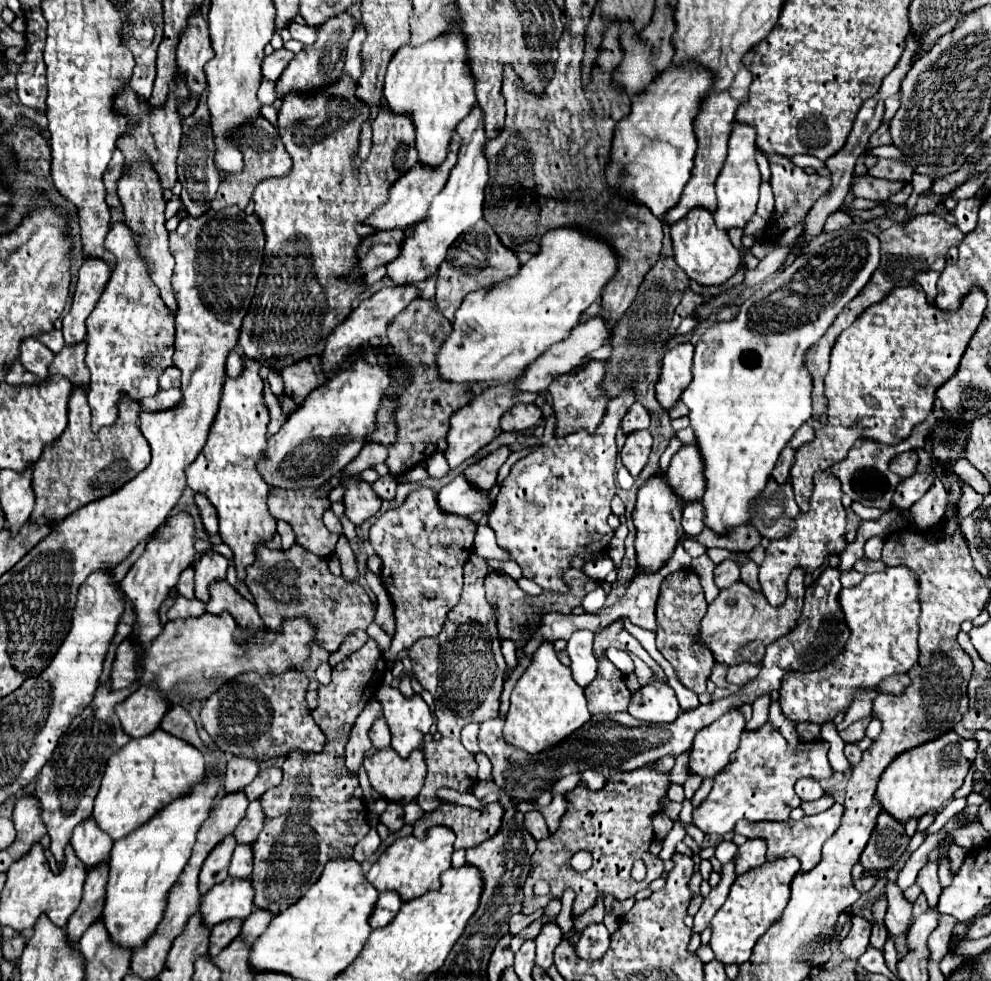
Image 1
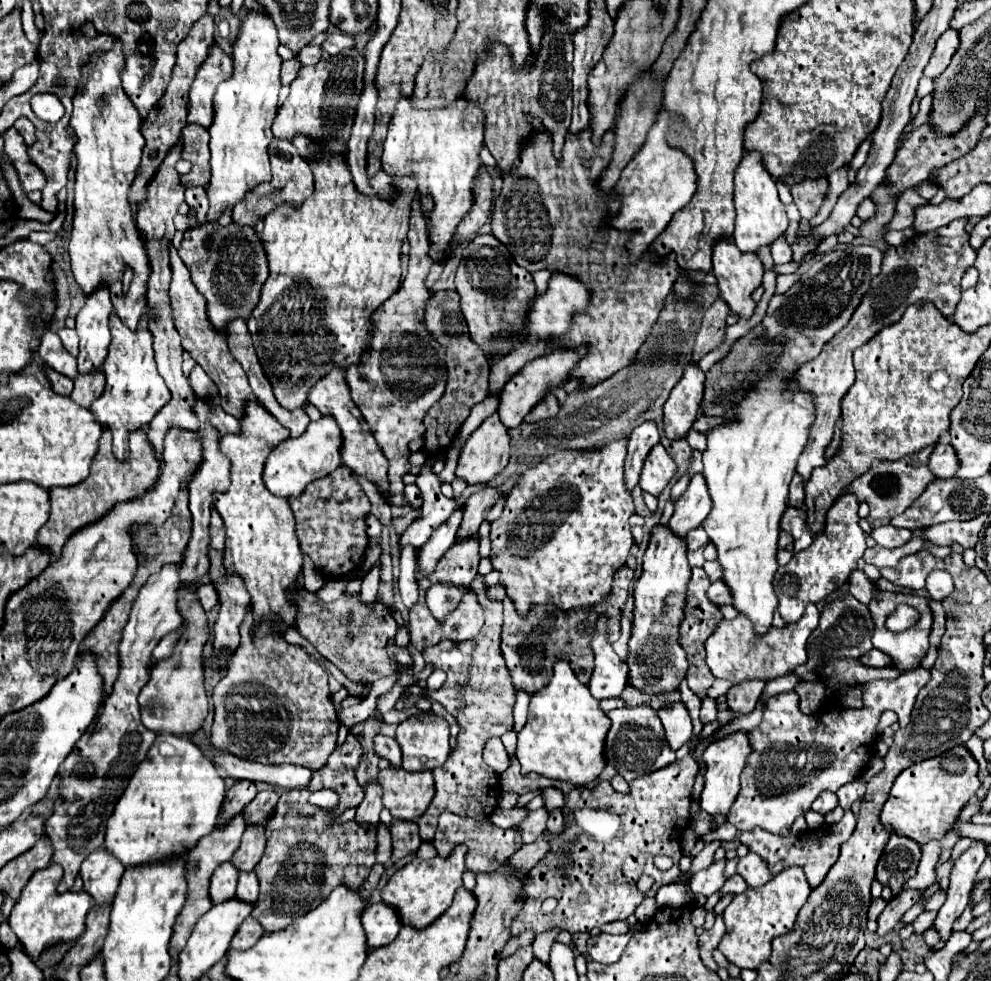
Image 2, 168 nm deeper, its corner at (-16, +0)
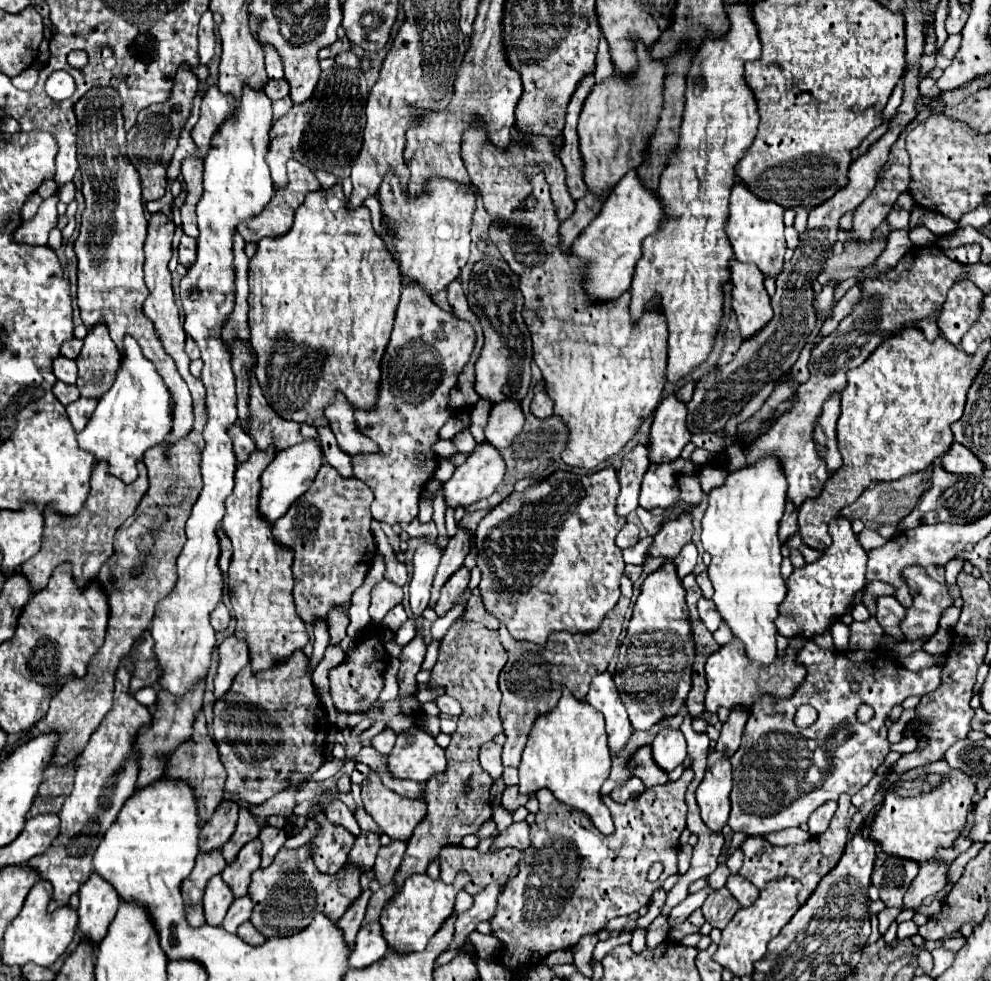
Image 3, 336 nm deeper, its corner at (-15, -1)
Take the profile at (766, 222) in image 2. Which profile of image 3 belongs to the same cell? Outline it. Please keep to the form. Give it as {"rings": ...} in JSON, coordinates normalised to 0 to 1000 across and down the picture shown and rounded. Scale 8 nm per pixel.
{"rings":[[[744,186],[738,194],[738,208],[736,208],[736,228],[734,239],[738,243],[738,251],[742,257],[742,265],[746,267],[760,267],[766,271],[766,275],[772,281],[784,281],[790,271],[790,259],[792,259],[792,243],[790,243],[790,212],[784,206],[774,206],[768,202],[762,202],[750,190],[750,186]]]}

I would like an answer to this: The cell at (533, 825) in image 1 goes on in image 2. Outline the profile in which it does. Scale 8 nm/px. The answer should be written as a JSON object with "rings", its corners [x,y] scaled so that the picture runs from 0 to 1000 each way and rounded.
{"rings":[[[551,825],[535,827],[535,829],[531,831],[531,835],[529,835],[527,839],[523,839],[527,857],[529,857],[529,859],[539,859],[541,853],[545,853],[547,847],[551,845],[551,837],[553,837],[553,827],[551,827]]]}

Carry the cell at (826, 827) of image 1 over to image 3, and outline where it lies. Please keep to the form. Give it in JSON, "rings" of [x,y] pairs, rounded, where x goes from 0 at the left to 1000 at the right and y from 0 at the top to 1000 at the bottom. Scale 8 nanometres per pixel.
{"rings":[[[851,809],[847,813],[847,824],[839,836],[837,846],[826,852],[818,852],[810,862],[778,862],[770,852],[754,852],[748,860],[748,869],[750,869],[752,877],[750,877],[746,891],[750,891],[754,897],[758,897],[766,907],[770,907],[772,901],[780,895],[786,895],[792,891],[800,893],[800,895],[808,897],[808,901],[810,901],[810,905],[806,909],[806,919],[812,922],[812,917],[820,911],[824,899],[847,879],[853,858],[857,854],[857,840],[859,840],[863,826],[865,824],[859,820],[859,811]]]}

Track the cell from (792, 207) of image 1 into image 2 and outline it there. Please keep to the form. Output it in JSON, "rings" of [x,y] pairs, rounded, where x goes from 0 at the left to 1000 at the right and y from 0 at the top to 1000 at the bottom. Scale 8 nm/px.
{"rings":[[[827,182],[827,185],[809,185],[801,191],[797,191],[797,197],[801,201],[801,207],[809,219],[809,223],[819,223],[829,205],[831,205],[831,197],[834,197],[836,185]]]}

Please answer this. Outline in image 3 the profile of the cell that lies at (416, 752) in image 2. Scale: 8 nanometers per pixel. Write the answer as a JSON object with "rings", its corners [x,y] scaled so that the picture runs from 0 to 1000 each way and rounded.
{"rings":[[[425,742],[419,744],[419,752],[413,752],[411,758],[399,758],[393,769],[393,785],[399,793],[413,793],[419,797],[431,797],[437,789],[449,785],[449,765]]]}

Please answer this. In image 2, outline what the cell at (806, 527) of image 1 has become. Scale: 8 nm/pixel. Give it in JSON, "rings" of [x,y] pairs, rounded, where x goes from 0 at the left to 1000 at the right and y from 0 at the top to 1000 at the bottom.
{"rings":[[[860,503],[848,505],[838,517],[831,543],[823,545],[813,562],[803,564],[791,580],[785,580],[781,588],[781,600],[785,607],[785,625],[793,635],[803,635],[815,615],[834,613],[850,596],[856,594],[858,584],[866,580],[866,572],[874,562],[874,543],[866,535],[866,513]]]}

